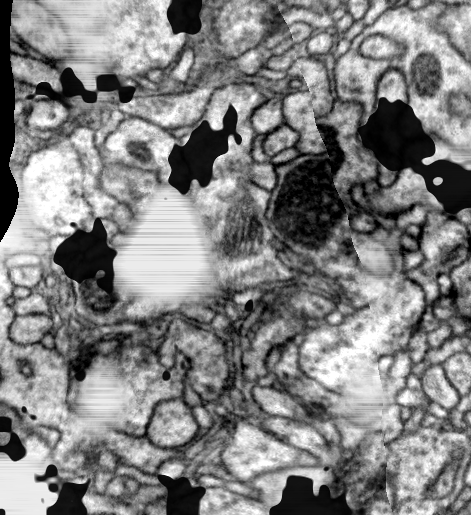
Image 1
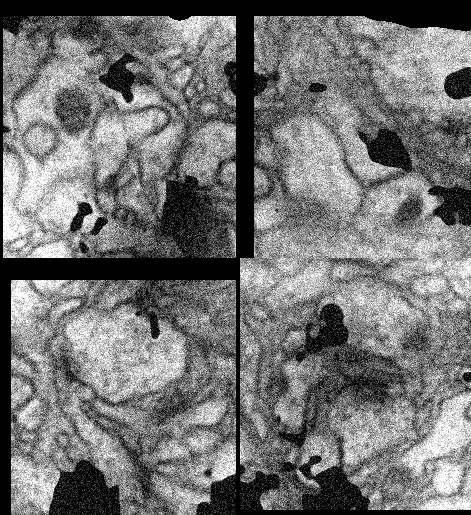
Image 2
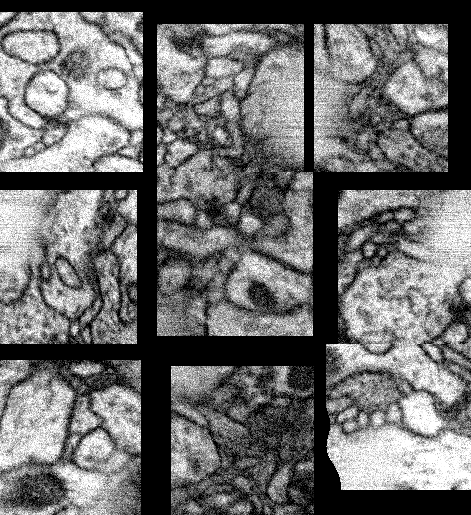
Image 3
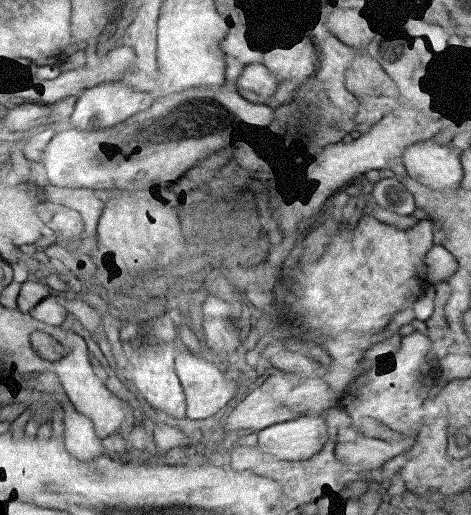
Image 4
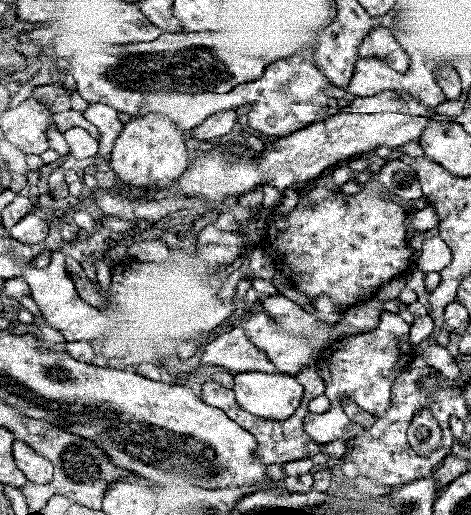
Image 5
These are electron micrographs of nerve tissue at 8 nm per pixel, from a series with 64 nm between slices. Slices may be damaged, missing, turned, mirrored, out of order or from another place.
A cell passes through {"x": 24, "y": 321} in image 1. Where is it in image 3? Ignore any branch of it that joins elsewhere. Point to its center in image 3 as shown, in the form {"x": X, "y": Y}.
{"x": 196, "y": 168}

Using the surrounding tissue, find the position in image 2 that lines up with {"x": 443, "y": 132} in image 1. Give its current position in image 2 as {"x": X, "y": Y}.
{"x": 61, "y": 167}

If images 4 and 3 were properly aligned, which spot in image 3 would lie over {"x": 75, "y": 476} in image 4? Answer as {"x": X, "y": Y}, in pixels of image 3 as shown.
{"x": 420, "y": 452}

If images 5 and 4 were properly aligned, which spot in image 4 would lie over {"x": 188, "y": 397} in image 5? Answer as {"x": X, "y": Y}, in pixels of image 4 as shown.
{"x": 218, "y": 469}

